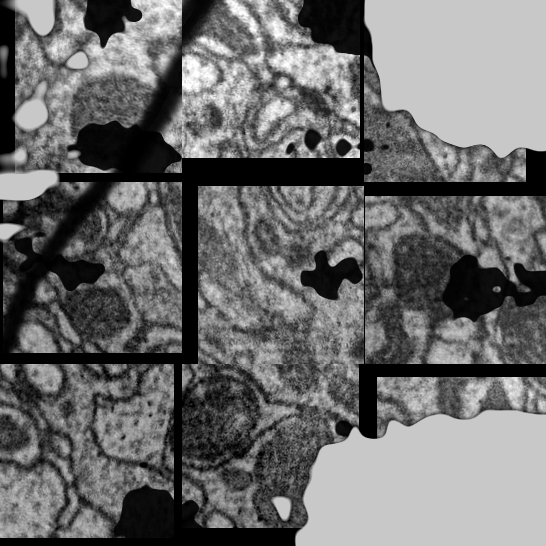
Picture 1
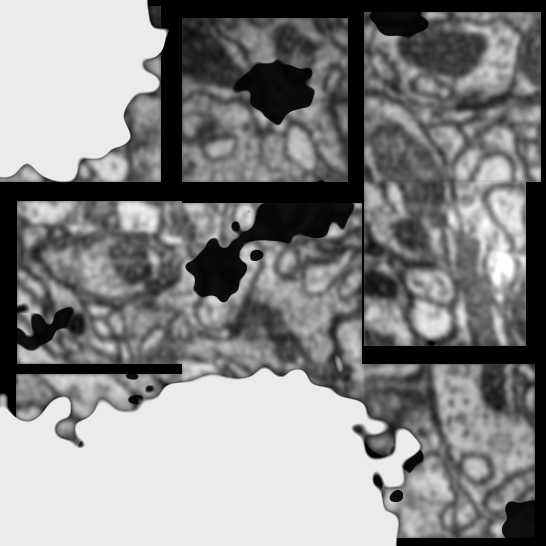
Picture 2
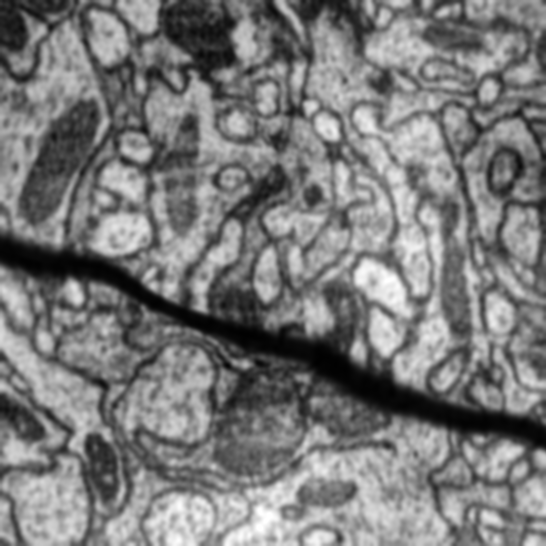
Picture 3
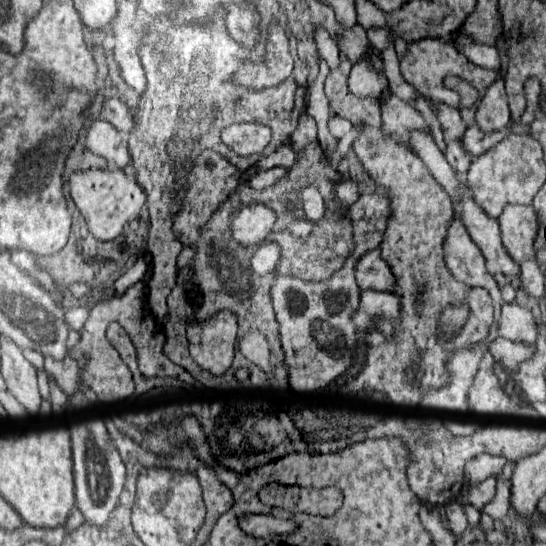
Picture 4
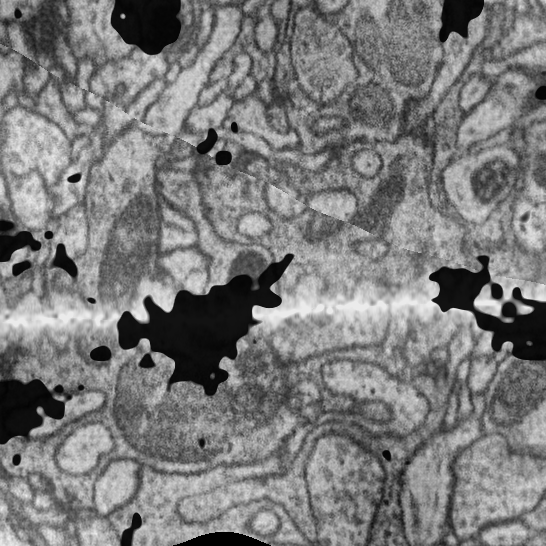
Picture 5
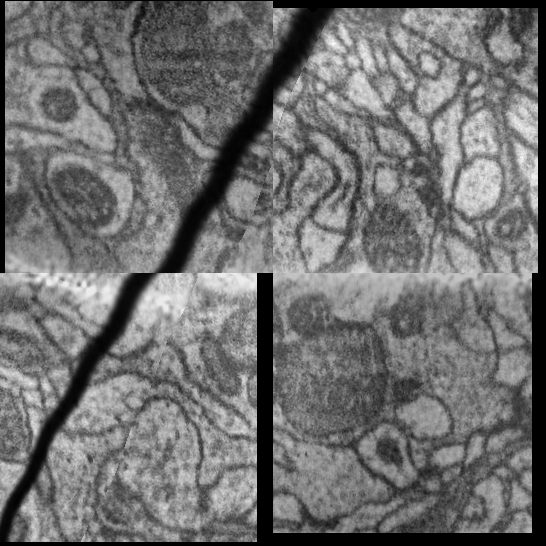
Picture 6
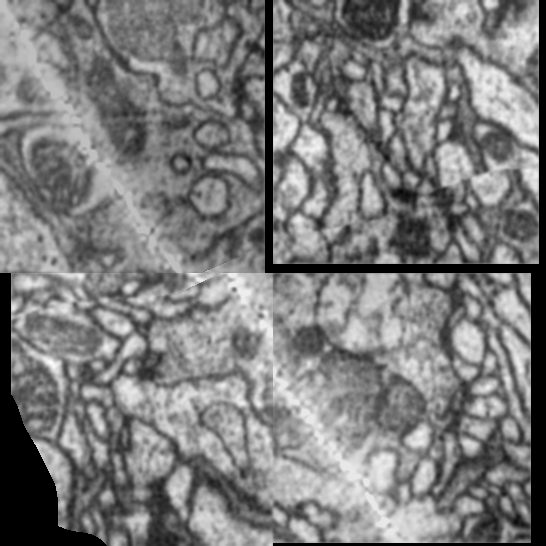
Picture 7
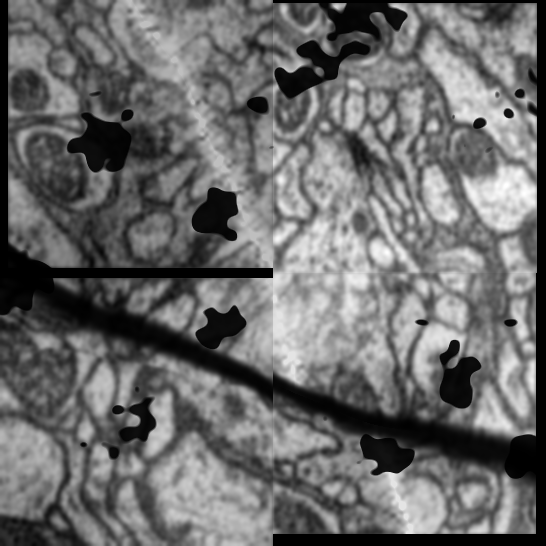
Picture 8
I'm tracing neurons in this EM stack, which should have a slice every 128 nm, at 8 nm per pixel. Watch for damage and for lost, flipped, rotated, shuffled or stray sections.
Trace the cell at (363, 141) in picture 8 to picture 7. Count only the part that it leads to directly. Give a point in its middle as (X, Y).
(379, 74)

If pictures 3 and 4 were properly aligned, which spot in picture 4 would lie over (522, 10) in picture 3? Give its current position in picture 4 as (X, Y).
(528, 32)

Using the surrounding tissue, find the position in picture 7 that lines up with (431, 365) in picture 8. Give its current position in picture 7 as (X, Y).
(470, 351)

